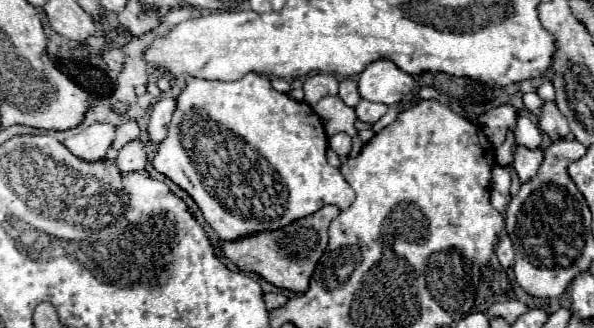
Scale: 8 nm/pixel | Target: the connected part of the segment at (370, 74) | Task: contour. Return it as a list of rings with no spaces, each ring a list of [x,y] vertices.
[[[377,60],[359,76],[357,88],[363,100],[379,104],[397,104],[413,92],[413,76],[397,70],[389,60]]]

